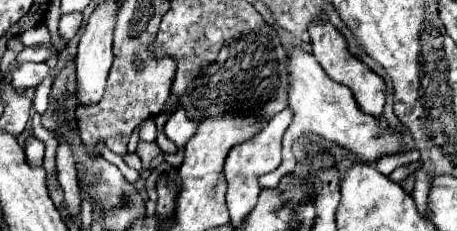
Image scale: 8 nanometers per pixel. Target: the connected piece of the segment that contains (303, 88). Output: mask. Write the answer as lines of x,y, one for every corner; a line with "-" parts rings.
291,46
287,52
287,78
289,78
287,106
293,112
293,122
289,124
289,128
285,130
285,136
283,136
283,162
277,170
259,178
261,188
275,188
283,174
289,174
291,170
295,170
295,158
293,158
291,148
293,148
293,142
307,132
321,134
321,136
325,136
325,140
335,142
335,144
359,154
367,164
373,164
381,156
395,154
399,150
401,138
393,130
381,128
379,120
357,110
351,90
347,90
347,86
343,86
343,84
333,82
321,70
319,62
315,62
313,54
305,52
301,46

